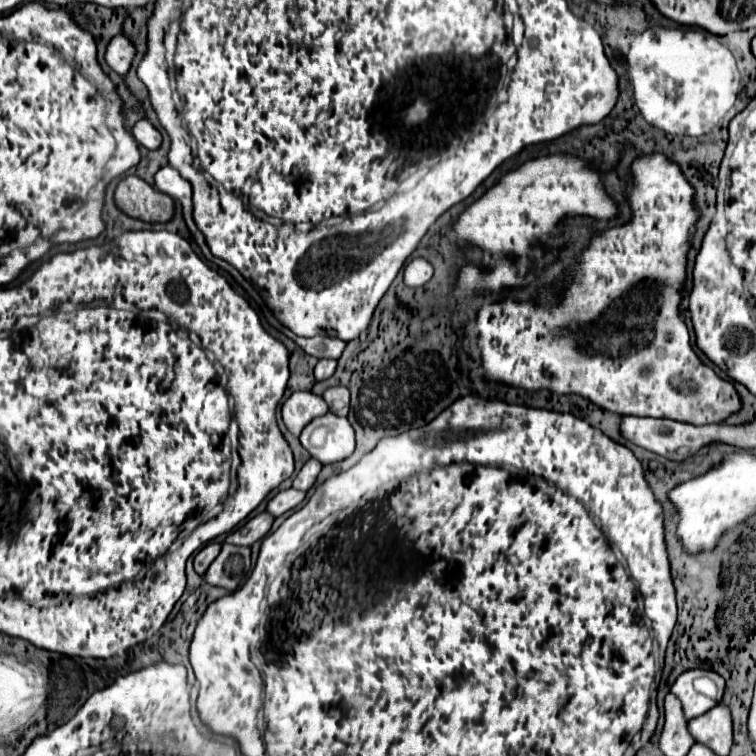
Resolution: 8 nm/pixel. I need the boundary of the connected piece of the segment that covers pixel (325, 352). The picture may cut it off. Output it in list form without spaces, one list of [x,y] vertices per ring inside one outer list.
[[[282,328],[282,332],[294,340],[306,354],[316,356],[317,359],[332,358],[338,360],[342,356],[346,342],[340,338],[328,338],[328,336],[314,336],[314,338],[300,338],[292,334],[288,328]]]

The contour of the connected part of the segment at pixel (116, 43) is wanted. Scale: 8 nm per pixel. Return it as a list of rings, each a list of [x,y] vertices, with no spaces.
[[[120,34],[120,36],[112,38],[112,42],[108,44],[106,62],[110,64],[110,68],[114,68],[122,76],[130,70],[134,56],[136,56],[136,46],[132,44],[132,40],[128,36]]]

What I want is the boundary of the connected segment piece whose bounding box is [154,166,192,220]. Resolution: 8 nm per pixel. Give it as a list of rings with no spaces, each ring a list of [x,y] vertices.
[[[164,166],[162,170],[156,172],[154,176],[156,188],[164,194],[168,194],[174,200],[180,200],[184,208],[184,218],[192,218],[192,186],[188,180],[184,180],[172,166]]]

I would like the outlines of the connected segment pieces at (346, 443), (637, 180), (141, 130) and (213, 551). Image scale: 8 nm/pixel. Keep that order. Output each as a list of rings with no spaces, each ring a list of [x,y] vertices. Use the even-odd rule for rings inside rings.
[[[328,412],[302,430],[300,442],[322,464],[334,464],[354,452],[354,428],[348,418]]]
[[[652,154],[652,156],[640,156],[634,164],[632,164],[632,176],[634,176],[634,188],[628,194],[634,218],[630,224],[620,226],[620,228],[610,228],[602,234],[598,234],[590,248],[582,254],[580,264],[576,268],[576,272],[572,272],[572,284],[568,286],[568,292],[564,296],[562,302],[558,302],[558,306],[552,306],[552,298],[550,298],[550,290],[546,290],[548,296],[542,298],[540,304],[532,304],[532,302],[496,302],[490,304],[486,308],[482,308],[478,312],[476,318],[476,326],[478,326],[478,340],[480,340],[480,354],[482,354],[482,368],[484,374],[488,378],[494,378],[498,382],[510,384],[510,386],[520,386],[526,390],[540,390],[540,388],[548,388],[552,392],[558,394],[580,394],[588,400],[592,400],[594,404],[598,404],[600,408],[608,410],[608,412],[616,412],[622,416],[650,416],[650,418],[672,418],[676,422],[690,422],[690,424],[718,424],[724,422],[726,418],[730,418],[732,414],[740,412],[742,408],[742,400],[736,392],[736,388],[722,380],[720,376],[716,376],[716,372],[708,366],[704,366],[700,362],[700,358],[696,356],[696,352],[690,348],[690,336],[686,330],[686,324],[678,312],[678,304],[680,304],[680,288],[686,276],[686,252],[690,246],[690,232],[694,228],[694,222],[698,220],[698,210],[694,208],[694,200],[692,200],[692,186],[686,182],[686,178],[682,176],[678,164],[670,162],[664,154]]]
[[[140,120],[134,126],[134,136],[148,150],[156,150],[162,144],[162,134],[148,120]]]
[[[216,542],[206,544],[206,546],[194,556],[194,570],[196,570],[200,576],[204,576],[206,570],[208,570],[208,566],[210,566],[210,564],[214,562],[214,558],[218,556],[218,552],[220,552],[220,544],[216,544]]]

